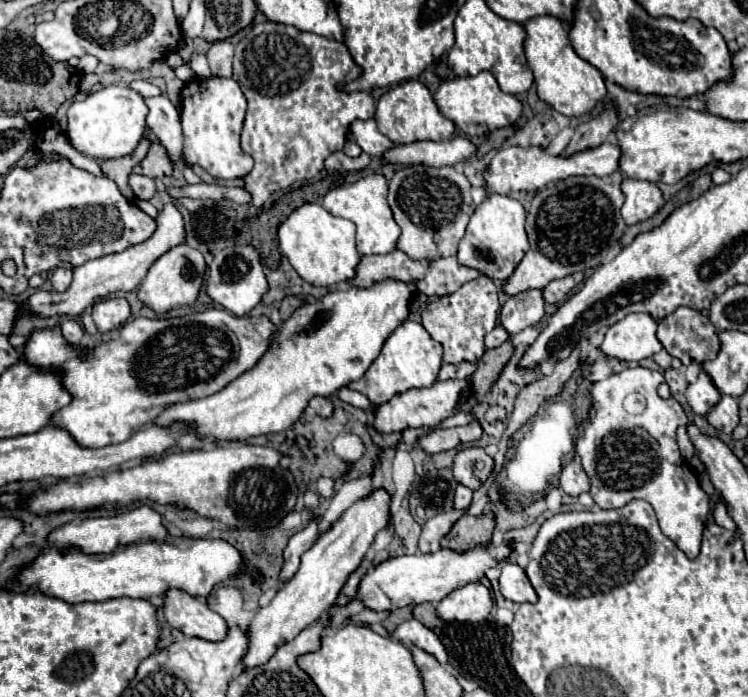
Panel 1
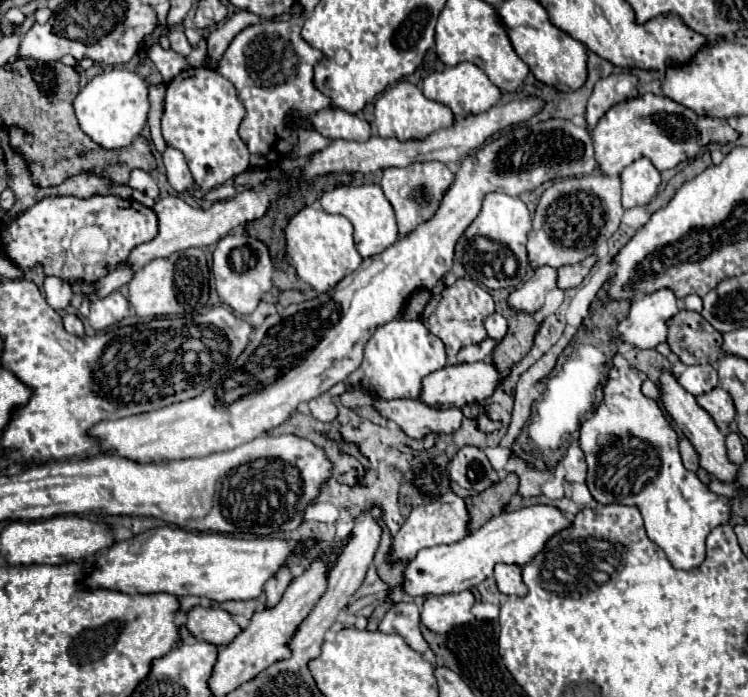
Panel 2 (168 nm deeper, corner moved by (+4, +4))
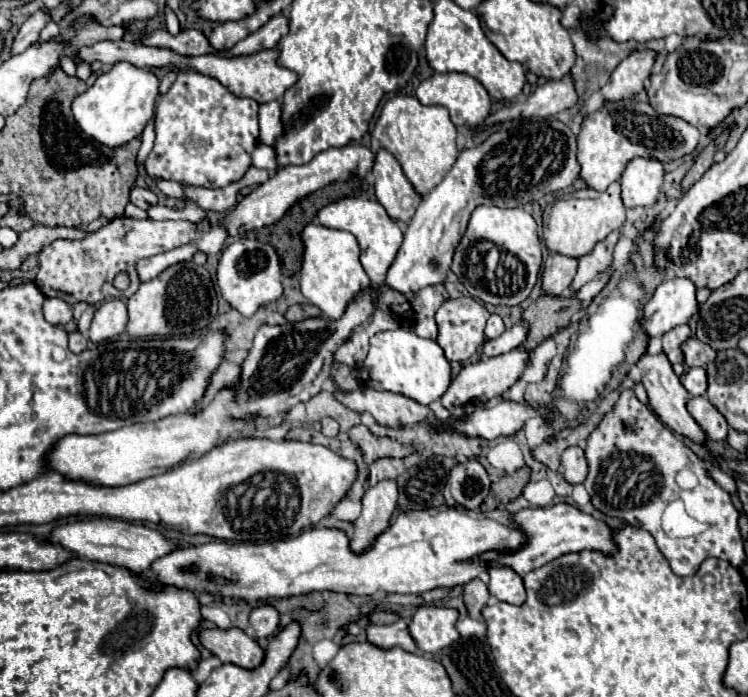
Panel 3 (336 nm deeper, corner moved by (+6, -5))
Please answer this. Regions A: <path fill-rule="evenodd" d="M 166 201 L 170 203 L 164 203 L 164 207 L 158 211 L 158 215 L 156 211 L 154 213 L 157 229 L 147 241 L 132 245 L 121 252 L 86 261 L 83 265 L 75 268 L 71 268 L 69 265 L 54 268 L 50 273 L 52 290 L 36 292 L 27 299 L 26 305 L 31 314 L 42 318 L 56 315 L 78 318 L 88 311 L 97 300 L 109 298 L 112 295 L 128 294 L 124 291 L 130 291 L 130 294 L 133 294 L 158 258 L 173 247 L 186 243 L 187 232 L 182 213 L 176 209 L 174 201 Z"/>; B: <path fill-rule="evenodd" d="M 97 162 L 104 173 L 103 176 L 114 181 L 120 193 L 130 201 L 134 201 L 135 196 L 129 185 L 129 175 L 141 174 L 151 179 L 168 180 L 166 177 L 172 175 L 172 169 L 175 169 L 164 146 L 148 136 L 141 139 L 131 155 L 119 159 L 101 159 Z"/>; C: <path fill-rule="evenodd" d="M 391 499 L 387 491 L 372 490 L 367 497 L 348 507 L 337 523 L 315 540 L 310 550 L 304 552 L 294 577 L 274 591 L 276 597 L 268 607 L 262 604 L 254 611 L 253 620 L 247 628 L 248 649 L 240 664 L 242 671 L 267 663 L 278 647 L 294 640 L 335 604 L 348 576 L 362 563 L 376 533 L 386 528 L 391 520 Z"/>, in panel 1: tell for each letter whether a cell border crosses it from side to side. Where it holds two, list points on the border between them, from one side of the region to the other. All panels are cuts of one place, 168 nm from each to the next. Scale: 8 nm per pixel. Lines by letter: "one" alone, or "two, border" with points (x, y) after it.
A: two, border (73, 268), (72, 280), (69, 286), (61, 292), (52, 290)
B: two, border (152, 140), (145, 155), (133, 168), (132, 172)
C: one

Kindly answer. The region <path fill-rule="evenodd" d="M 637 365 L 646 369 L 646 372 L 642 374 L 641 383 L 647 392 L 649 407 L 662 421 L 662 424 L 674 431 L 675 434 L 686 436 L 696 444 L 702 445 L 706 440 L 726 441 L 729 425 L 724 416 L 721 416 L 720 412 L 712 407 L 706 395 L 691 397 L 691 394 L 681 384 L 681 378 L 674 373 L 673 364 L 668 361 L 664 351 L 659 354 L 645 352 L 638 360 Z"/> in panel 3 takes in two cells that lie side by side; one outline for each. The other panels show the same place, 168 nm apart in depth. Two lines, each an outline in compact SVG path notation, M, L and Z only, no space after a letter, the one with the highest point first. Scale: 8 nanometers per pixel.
M664 351L659 354L645 352L638 360L637 365L640 368L646 369L646 372L642 374L641 383L645 388L645 392L647 392L649 407L656 414L656 417L667 428L674 431L675 434L686 436L687 439L696 444L704 444L706 439L702 428L698 426L696 420L693 420L688 409L686 409L686 401L691 398L691 394L681 384L681 378L674 373L672 369L673 364L668 361L668 357L664 354Z
M706 395L688 399L686 409L688 409L693 420L696 420L698 426L702 428L707 441L726 441L729 432L728 422L716 408L712 407Z

